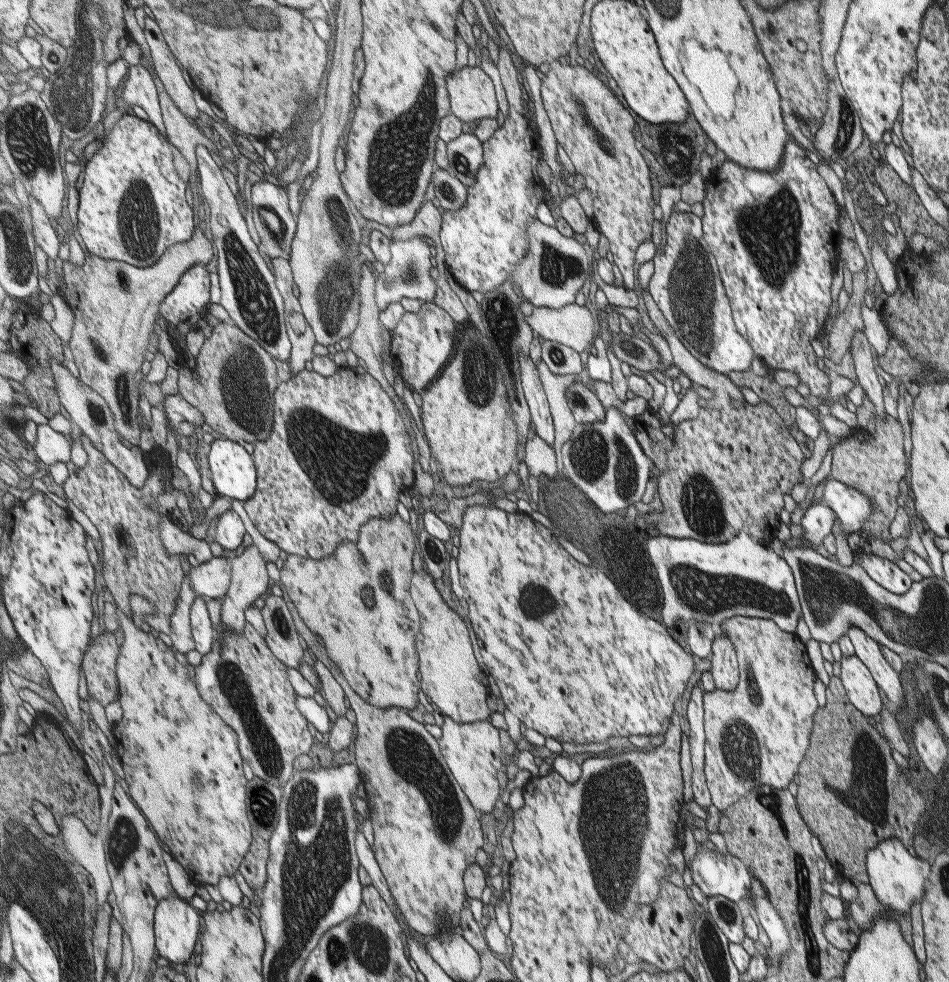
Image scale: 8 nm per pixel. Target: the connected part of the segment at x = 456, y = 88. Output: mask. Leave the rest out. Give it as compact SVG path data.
M477 64L457 68L447 77L452 114L461 122L499 116L499 97L493 79Z

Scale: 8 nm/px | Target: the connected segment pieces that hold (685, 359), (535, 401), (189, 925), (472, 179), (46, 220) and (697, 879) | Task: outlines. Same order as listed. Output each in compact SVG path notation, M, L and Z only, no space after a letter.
M647 288L642 290L641 298L646 306L647 314L652 322L652 326L659 330L660 335L666 340L672 358L672 364L697 386L703 386L709 390L721 388L723 392L727 390L727 394L736 401L741 400L740 389L735 386L730 380L725 380L725 375L715 372L711 368L707 368L703 363L700 363L682 344L676 336L674 330L668 325L662 312L657 308L652 296Z
M522 354L519 362L522 370L521 383L532 412L532 423L536 434L553 447L556 443L556 426L539 370L529 355Z
M173 896L159 903L155 916L158 954L170 964L189 962L201 934L201 916L197 909Z
M461 134L448 142L448 172L468 187L477 182L479 170L485 164L484 143L475 134Z
M29 197L29 206L31 208L34 236L36 245L47 254L49 258L57 258L59 256L59 248L61 248L61 240L53 228L53 219L45 210L41 202L37 202L34 197Z
M706 848L700 852L696 851L690 864L690 871L693 884L698 886L703 896L721 895L734 903L747 897L751 875L747 868L728 852L719 853Z

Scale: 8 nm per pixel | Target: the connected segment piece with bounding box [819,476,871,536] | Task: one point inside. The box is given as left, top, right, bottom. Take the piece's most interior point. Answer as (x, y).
(851, 508)

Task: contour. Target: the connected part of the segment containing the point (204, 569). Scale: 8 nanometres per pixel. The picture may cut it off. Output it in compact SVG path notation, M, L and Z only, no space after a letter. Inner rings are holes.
M212 557L209 561L192 567L187 578L193 582L193 590L201 597L222 599L231 587L233 563L225 557Z

